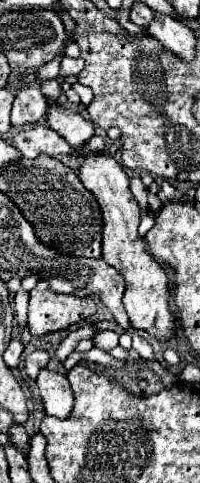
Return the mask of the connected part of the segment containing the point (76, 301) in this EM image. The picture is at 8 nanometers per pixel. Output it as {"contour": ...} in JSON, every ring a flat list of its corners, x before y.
{"contour":[[38,283,30,291,28,325,32,337,44,337,54,331,68,329,96,313,96,303,88,297,54,293,46,283]]}

